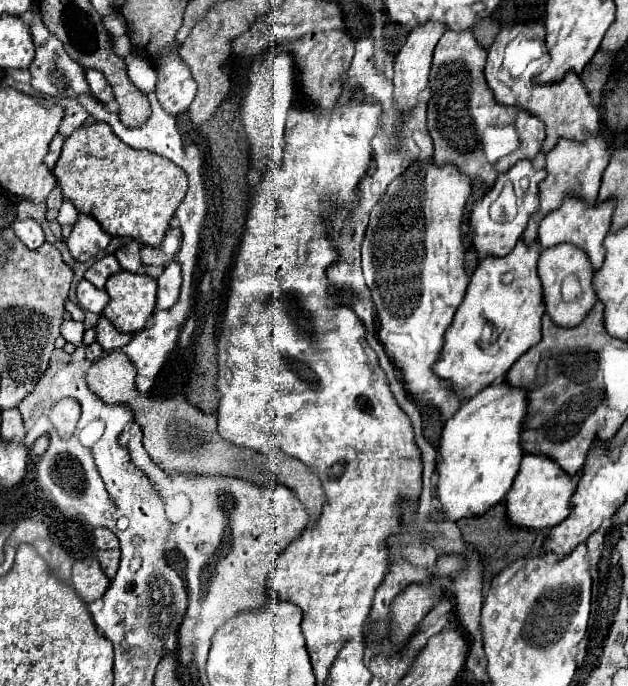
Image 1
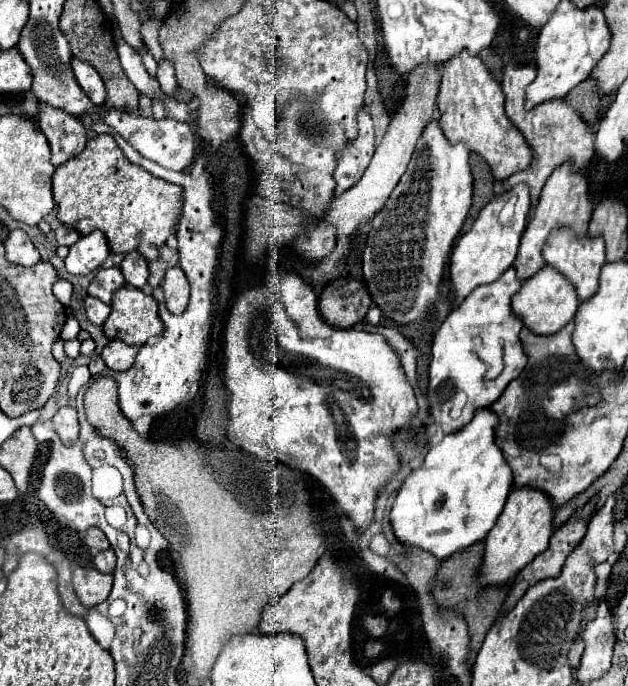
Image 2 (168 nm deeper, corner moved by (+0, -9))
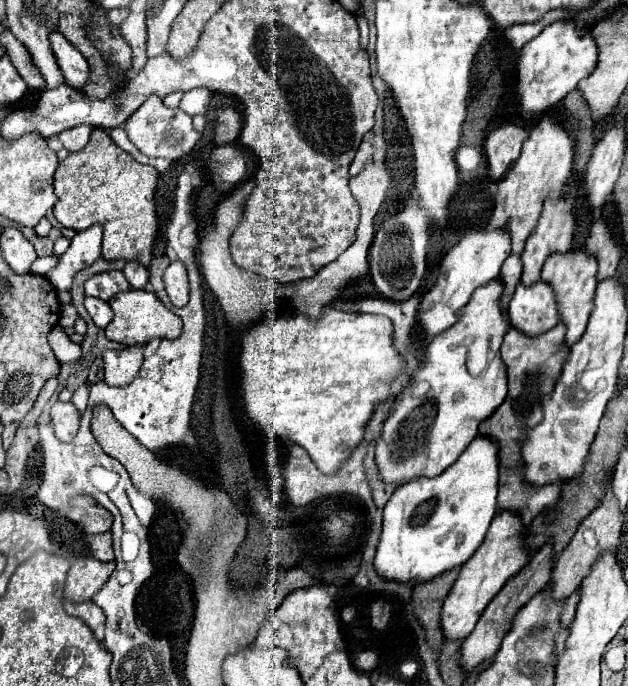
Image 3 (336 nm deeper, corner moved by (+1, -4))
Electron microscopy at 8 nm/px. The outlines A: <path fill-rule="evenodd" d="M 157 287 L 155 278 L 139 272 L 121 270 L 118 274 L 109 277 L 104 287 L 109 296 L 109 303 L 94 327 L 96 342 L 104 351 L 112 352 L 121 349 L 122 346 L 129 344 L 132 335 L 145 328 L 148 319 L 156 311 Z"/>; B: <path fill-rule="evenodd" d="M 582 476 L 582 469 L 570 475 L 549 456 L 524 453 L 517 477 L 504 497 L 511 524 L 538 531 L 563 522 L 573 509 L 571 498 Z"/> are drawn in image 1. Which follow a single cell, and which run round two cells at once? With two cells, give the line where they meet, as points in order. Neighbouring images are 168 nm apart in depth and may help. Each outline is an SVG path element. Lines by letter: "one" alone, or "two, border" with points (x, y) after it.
A: two, border (101, 315), (116, 329), (128, 332), (131, 335)
B: one

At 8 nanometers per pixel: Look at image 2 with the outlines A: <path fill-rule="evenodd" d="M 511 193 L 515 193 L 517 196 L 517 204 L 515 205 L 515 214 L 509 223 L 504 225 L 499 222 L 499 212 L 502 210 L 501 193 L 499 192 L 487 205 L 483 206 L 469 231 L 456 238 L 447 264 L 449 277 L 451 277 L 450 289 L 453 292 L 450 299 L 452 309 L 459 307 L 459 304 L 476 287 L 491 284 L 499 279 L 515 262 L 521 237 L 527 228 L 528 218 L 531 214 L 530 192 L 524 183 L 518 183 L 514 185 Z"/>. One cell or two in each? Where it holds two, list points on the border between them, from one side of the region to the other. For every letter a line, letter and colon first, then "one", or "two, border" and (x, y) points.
A: one

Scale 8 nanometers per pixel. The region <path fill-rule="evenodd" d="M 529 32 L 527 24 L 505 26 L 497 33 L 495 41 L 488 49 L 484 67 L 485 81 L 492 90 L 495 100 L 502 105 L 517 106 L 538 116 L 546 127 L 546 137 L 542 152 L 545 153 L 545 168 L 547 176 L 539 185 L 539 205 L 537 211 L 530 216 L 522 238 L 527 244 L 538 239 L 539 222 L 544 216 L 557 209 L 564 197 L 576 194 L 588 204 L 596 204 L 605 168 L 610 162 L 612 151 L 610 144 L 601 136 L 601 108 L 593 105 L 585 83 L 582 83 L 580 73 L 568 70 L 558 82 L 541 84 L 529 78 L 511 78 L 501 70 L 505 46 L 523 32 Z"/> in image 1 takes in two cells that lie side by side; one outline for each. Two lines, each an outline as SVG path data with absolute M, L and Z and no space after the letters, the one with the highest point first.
M514 24L505 26L497 33L495 41L488 49L488 56L484 67L485 81L492 90L495 100L502 105L517 106L524 108L525 111L538 116L543 120L546 127L546 137L543 142L542 152L547 153L555 147L558 139L568 138L578 140L587 139L588 135L600 133L601 129L601 108L593 105L589 91L586 91L585 83L582 83L580 73L568 70L565 76L558 82L541 84L529 80L529 78L511 78L506 72L501 70L505 46L523 32L523 28L529 32L527 24Z
M601 133L588 135L587 139L578 142L568 138L558 139L555 147L545 155L545 168L547 176L539 185L539 205L537 211L530 216L527 227L523 231L522 238L527 244L538 239L539 222L544 216L557 209L564 197L576 194L588 204L596 204L599 189L602 184L602 177L605 168L610 162L612 151L610 144Z

